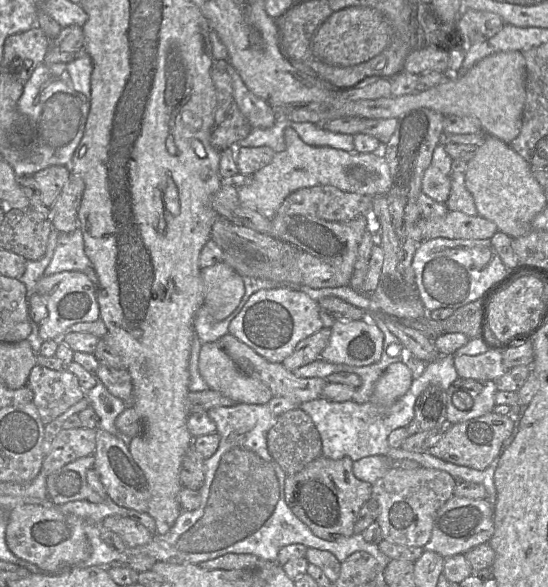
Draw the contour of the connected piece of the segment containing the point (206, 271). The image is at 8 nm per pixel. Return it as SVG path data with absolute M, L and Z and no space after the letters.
M221 261L201 270L204 286L204 305L216 321L225 320L235 311L244 296L242 277Z

